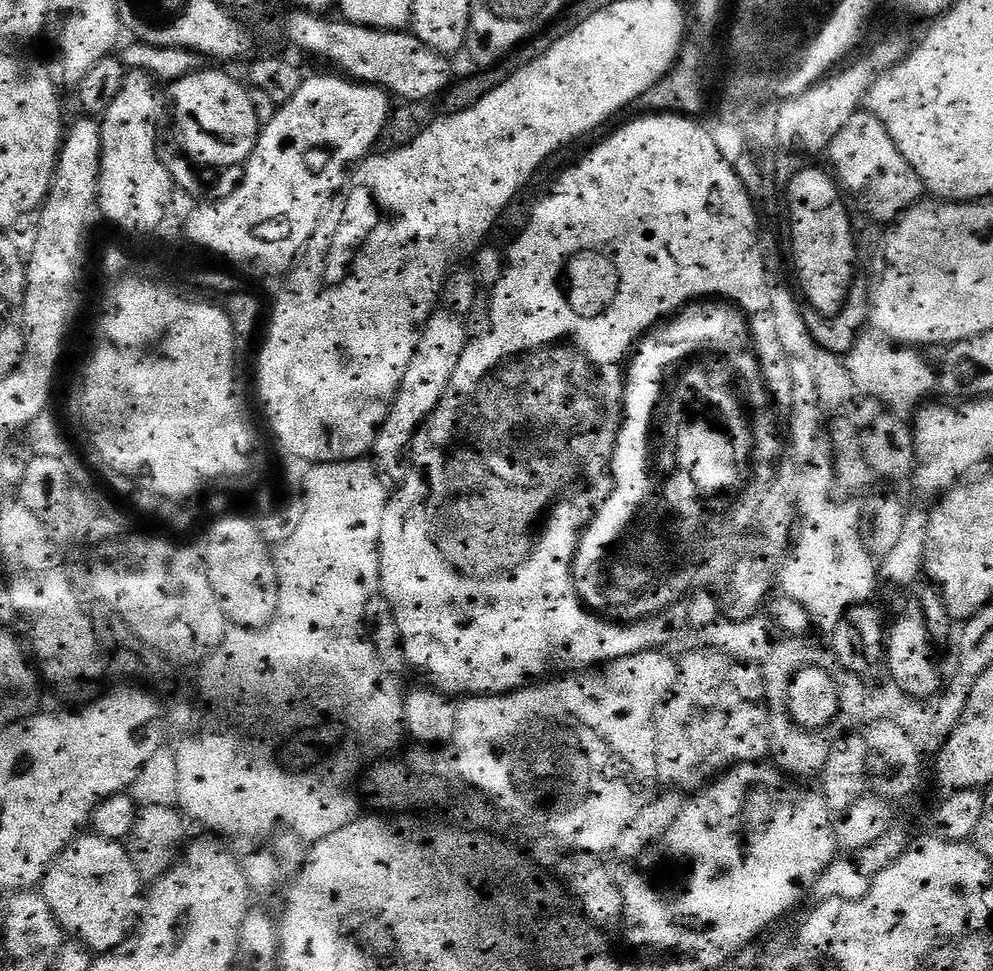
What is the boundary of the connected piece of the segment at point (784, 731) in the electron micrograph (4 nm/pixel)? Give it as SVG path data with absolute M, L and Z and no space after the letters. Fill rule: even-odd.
M789 636L777 639L762 665L764 693L768 703L768 756L771 763L785 776L799 778L804 782L808 782L811 776L819 777L826 766L826 758L830 758L832 747L843 736L849 735L865 723L870 695L869 689L867 687L864 689L864 684L860 681L863 679L837 662L836 654L831 647L824 645L823 648L818 641L812 639L808 636ZM806 667L824 668L837 684L840 699L840 712L827 726L816 731L800 728L788 712L788 691L792 676ZM796 776L801 776L801 778Z

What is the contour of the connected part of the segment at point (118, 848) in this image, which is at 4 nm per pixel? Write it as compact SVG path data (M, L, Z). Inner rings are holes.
M84 834L75 842L69 844L66 850L62 850L62 854L58 854L58 858L48 867L48 872L44 875L42 881L42 894L46 898L46 902L50 906L54 918L65 933L75 934L81 942L85 943L86 946L92 950L93 953L103 954L123 949L125 945L129 943L133 933L137 931L138 925L142 919L142 896L140 900L140 887L142 887L140 875L134 870L134 862L130 862L128 849L123 843L114 840L104 840L95 834Z

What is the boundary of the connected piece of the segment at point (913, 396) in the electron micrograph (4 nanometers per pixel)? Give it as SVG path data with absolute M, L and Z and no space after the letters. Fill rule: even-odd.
M871 334L872 336L861 335L852 345L852 348L846 353L846 365L850 378L855 384L855 391L862 394L865 392L868 396L873 396L876 400L881 400L884 403L883 407L888 412L895 414L897 417L902 418L906 415L915 413L918 405L928 396L938 384L938 376L932 368L919 356L917 349L912 346L901 346L899 344L893 344L879 335Z

